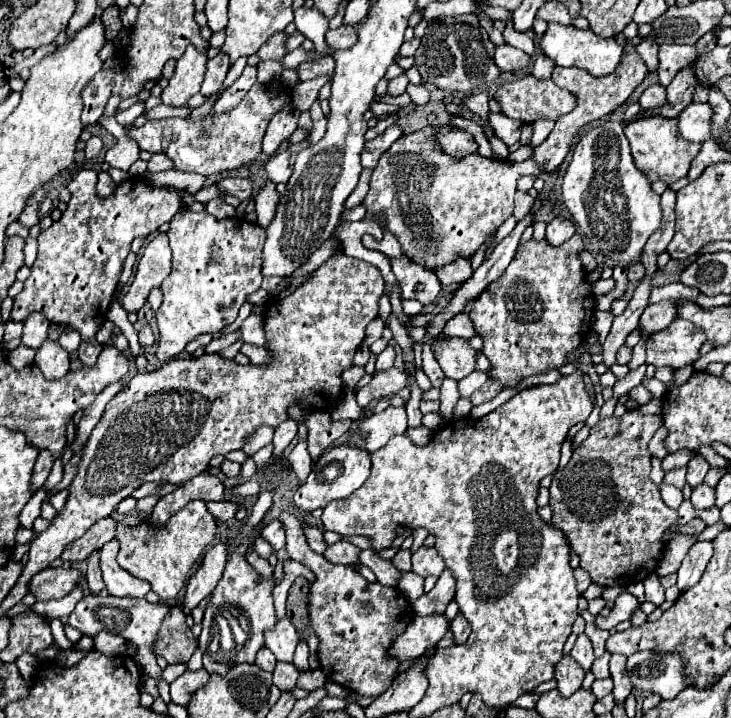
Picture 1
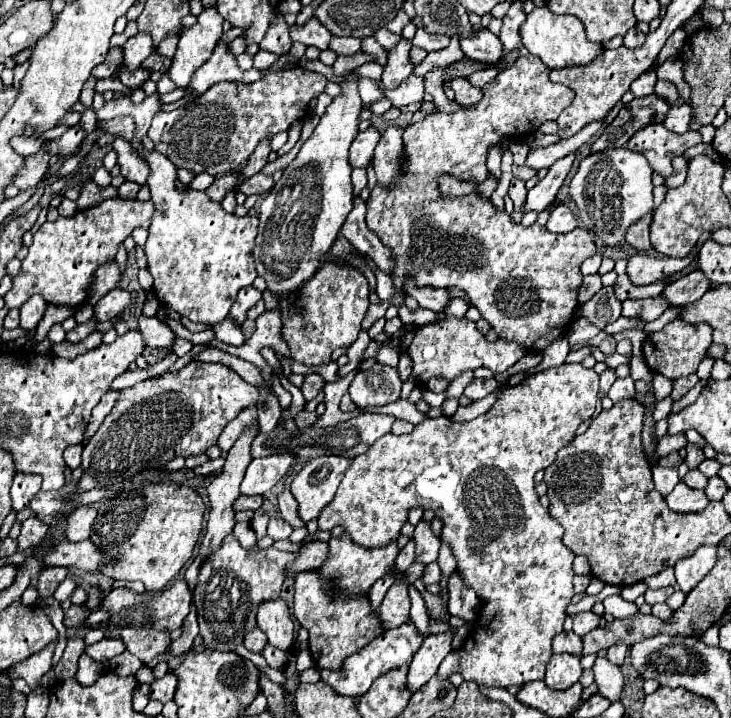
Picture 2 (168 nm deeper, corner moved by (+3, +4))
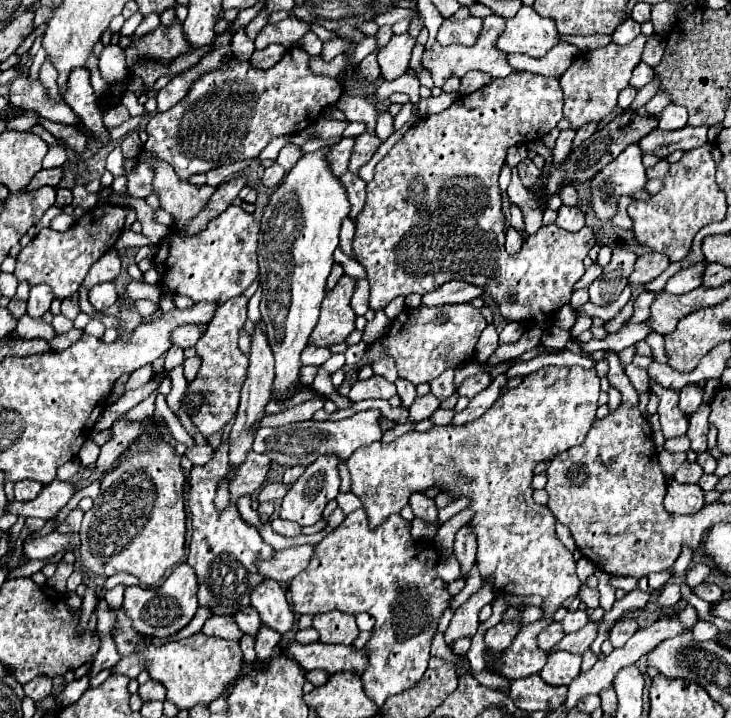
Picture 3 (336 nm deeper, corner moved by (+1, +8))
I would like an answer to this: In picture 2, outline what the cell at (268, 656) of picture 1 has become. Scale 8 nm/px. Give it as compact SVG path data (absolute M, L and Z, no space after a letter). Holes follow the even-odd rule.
M255 628L255 630L251 630L249 634L245 634L243 646L245 646L247 650L251 650L251 652L263 654L263 650L265 650L265 646L267 646L267 638L265 638L265 634L263 634L259 628Z

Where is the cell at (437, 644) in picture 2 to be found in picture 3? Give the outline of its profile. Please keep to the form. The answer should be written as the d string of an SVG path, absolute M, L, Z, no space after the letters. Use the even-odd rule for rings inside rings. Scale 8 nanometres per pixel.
M485 580L483 586L455 612L447 632L445 632L445 642L447 644L453 644L457 638L473 638L473 634L477 632L477 626L479 626L479 610L485 606L485 604L491 604L495 598L495 586L491 580Z

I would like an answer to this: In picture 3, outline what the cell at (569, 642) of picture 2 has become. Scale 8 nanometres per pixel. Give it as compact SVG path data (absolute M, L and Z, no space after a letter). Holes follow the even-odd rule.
M553 622L551 626L547 626L539 636L537 636L539 640L539 648L541 650L545 650L545 652L549 652L551 650L551 646L555 646L555 642L559 642L559 638L563 638L563 628L559 626L559 622Z

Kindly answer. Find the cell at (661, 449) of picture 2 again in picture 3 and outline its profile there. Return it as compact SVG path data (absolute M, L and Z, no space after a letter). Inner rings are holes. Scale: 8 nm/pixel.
M649 378L649 390L651 390L651 394L657 394L657 398L659 398L657 414L659 414L659 420L661 420L663 436L665 438L683 436L687 432L689 420L679 410L679 392L659 386L653 378Z

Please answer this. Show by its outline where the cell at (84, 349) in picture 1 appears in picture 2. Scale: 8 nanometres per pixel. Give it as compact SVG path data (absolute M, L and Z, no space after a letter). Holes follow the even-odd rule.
M93 316L89 322L85 322L85 324L77 324L77 326L75 326L71 332L67 332L67 342L77 344L77 342L85 340L89 334L93 334L93 332L95 332L97 322L99 322L99 320Z

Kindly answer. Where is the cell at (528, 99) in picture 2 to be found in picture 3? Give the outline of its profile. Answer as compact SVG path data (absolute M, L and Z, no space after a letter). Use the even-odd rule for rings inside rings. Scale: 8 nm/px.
M513 72L507 78L493 78L493 82L473 94L461 96L455 100L455 104L439 114L431 114L431 116L423 116L417 124L413 124L403 138L387 152L387 156L375 166L375 178L367 184L367 200L363 210L357 216L357 228L355 228L355 238L353 238L353 254L355 260L365 268L367 272L367 280L371 284L371 296L369 296L369 308L371 310L381 310L385 308L393 298L397 296L409 296L413 292L417 294L427 294L431 290L435 290L437 286L443 286L449 280L465 280L465 282L475 282L475 286L487 286L487 296L491 296L495 300L495 304L499 306L501 314L511 320L511 322L523 322L527 318L533 318L533 324L543 328L545 324L551 322L551 314L555 314L563 304L569 304L571 298L571 290L573 284L583 276L585 266L583 266L583 258L587 256L587 252L593 248L595 238L593 232L585 226L579 232L567 232L563 228L559 228L557 224L549 224L549 226L541 226L541 230L535 236L529 236L523 242L523 248L519 254L509 256L505 252L505 234L503 234L503 224L505 224L505 216L501 212L501 190L497 184L499 178L499 170L505 162L507 156L507 148L521 144L521 142L531 142L531 140L539 140L543 138L551 128L557 126L557 122L563 118L561 112L563 106L563 90L559 86L557 78L547 78L547 76L539 76L539 74L531 74L531 72Z

